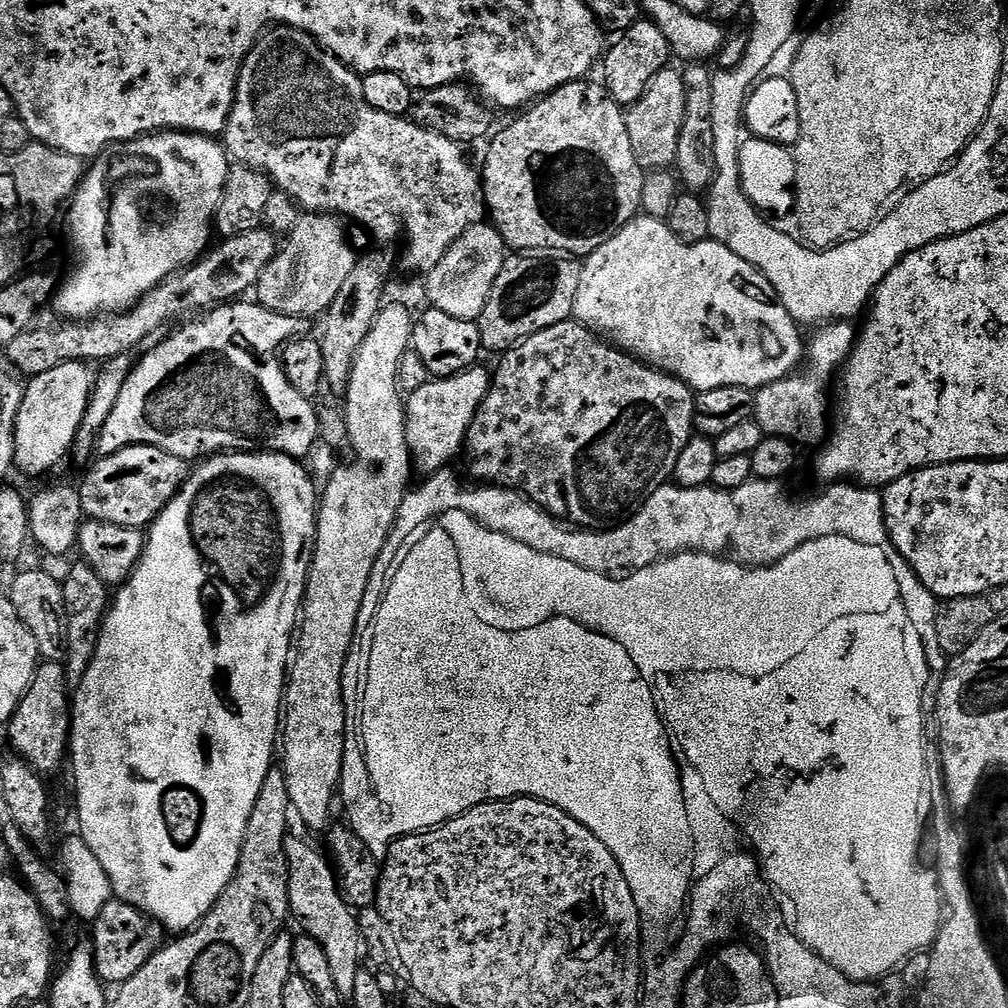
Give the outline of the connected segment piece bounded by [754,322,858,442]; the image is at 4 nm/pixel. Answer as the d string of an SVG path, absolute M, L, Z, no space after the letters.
M828 322L823 326L817 327L815 329L816 337L813 338L812 344L807 345L806 348L806 359L803 361L802 367L793 372L790 376L783 376L780 380L775 380L773 384L765 384L763 388L759 389L755 393L756 397L756 411L754 413L754 418L759 421L760 425L764 427L765 433L770 436L787 436L789 438L795 438L797 441L803 442L803 440L820 440L823 441L825 437L829 435L830 424L828 428L828 391L832 388L832 375L839 373L843 369L844 365L848 362L848 355L852 353L853 348L856 346L856 341L858 339L858 328L857 325L852 325L852 322Z

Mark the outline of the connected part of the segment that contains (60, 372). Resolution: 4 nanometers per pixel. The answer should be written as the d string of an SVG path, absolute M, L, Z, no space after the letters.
M75 360L66 362L62 366L54 366L54 370L46 370L46 374L31 377L24 391L24 401L20 407L18 422L16 423L16 462L15 467L20 468L28 476L40 476L48 472L67 452L73 451L76 435L82 426L82 418L92 397L94 372L87 363Z

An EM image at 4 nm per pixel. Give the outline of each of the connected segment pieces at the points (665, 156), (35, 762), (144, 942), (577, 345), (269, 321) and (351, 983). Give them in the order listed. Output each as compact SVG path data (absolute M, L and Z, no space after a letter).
M675 66L663 68L650 82L650 86L642 94L642 98L627 109L628 129L630 138L636 147L636 154L649 169L660 170L665 166L675 165L678 154L679 135L682 134L682 124L686 114L687 86L684 84L685 73Z
M44 662L37 668L30 690L22 698L18 710L6 728L13 746L20 751L17 753L44 774L56 772L66 764L72 726L68 673L63 663L52 663L56 662Z
M114 898L102 906L102 914L91 925L92 941L90 947L96 958L96 970L101 980L109 985L119 986L126 983L165 943L166 933L163 926L143 909L127 900Z
M575 319L563 320L558 322L558 326L550 326L538 334L526 337L501 356L504 357L500 360L500 369L492 376L492 387L488 389L482 406L476 412L466 441L466 456L468 452L472 459L472 472L478 479L486 480L482 482L491 482L496 486L520 486L516 484L524 480L523 491L556 518L569 516L572 520L623 522L635 516L659 488L663 488L675 477L678 458L682 458L682 450L686 450L686 446L694 438L696 419L697 393L681 377L671 375L613 346L587 324L581 324Z
M225 302L205 311L201 320L192 320L185 328L173 331L158 346L147 349L141 360L135 361L122 386L122 394L118 394L118 402L114 402L114 410L110 410L110 418L106 418L106 426L100 431L100 456L109 456L135 444L150 444L185 462L241 446L259 446L304 458L317 446L321 433L313 401L303 396L287 376L272 376L278 372L278 357L284 345L297 335L297 317L273 312L259 302L240 303L244 302Z
M289 834L289 836L286 838L286 858L288 859L288 907L290 909L291 915L295 917L295 919L297 916L297 918L300 919L302 923L304 923L303 931L307 933L307 935L313 936L314 939L318 940L320 942L320 945L322 945L322 947L326 950L326 956L330 958L330 968L332 970L332 973L334 974L334 978L336 979L337 989L339 989L341 993L343 991L351 993L353 989L355 989L356 979L358 978L358 974L362 970L362 964L360 964L360 948L362 952L362 941L360 939L360 922L357 913L353 911L348 901L344 898L344 893L341 889L338 879L338 873L335 867L333 867L333 865L330 863L329 857L325 855L323 851L321 852L322 853L320 853L319 850L316 849L310 841L303 840L302 837L296 836L296 834Z

